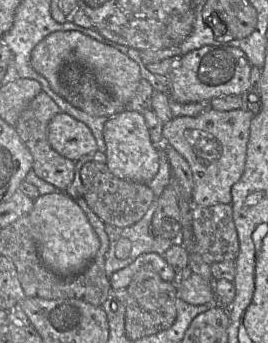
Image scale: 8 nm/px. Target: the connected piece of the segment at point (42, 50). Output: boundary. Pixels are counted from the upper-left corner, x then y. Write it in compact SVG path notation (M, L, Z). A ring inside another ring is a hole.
M56 31L41 40L32 50L31 66L62 97L60 70L66 63L77 63L89 71L97 84L114 99L127 106L137 94L142 79L139 65L116 48L78 31Z

